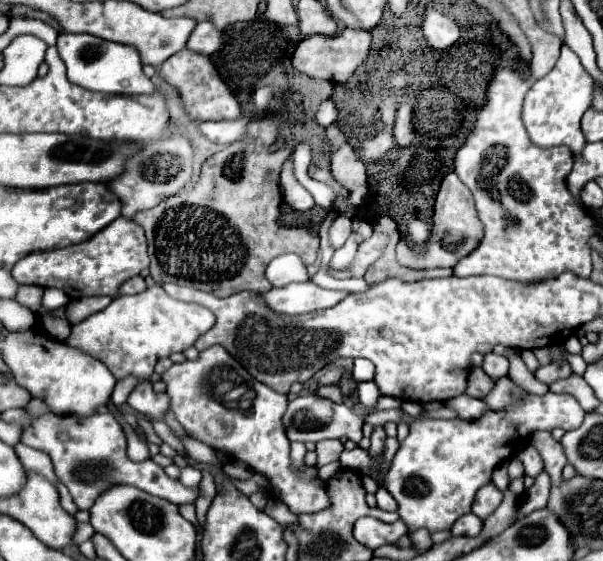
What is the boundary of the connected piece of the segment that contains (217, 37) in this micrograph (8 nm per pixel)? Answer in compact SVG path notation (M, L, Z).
M204 21L204 23L198 23L196 29L192 31L186 43L186 49L202 55L212 55L214 51L220 49L220 43L222 43L222 31L218 31L212 23Z

